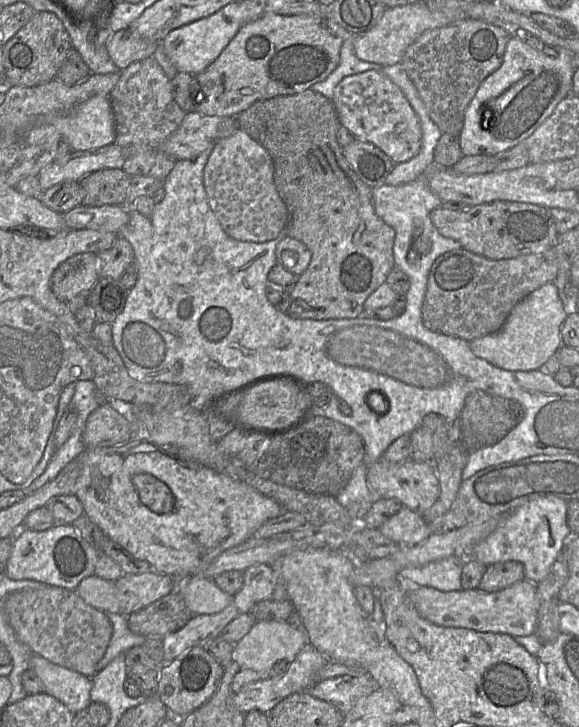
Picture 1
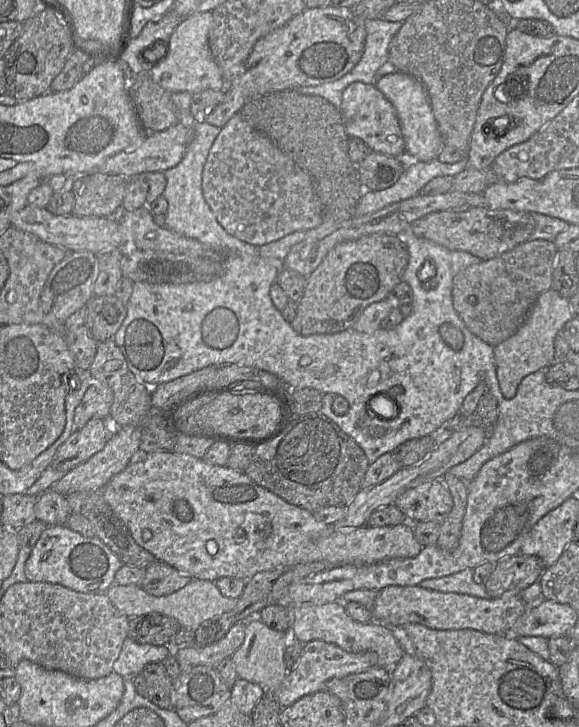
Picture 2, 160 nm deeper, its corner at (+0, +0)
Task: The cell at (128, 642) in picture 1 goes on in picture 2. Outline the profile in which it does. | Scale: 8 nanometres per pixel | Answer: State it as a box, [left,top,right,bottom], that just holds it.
[112,637,174,677]

